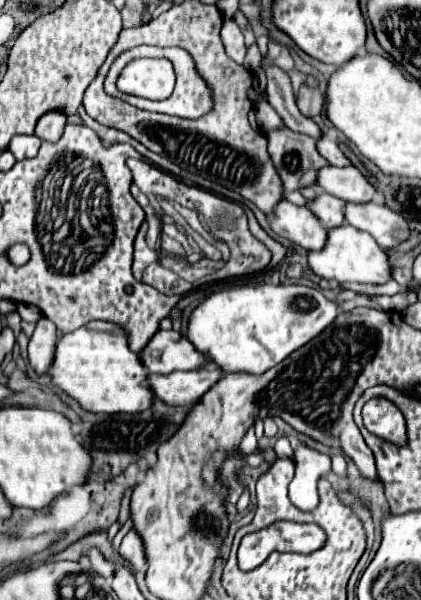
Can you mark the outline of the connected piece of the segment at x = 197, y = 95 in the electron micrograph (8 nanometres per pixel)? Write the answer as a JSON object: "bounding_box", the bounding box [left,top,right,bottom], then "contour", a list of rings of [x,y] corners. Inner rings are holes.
{"bounding_box":[104,45,212,119],"contour":[[[142,45],[142,47],[134,47],[132,51],[122,53],[122,55],[114,61],[114,65],[112,65],[112,69],[110,69],[110,73],[108,73],[106,81],[104,81],[104,90],[108,95],[122,99],[122,101],[126,101],[126,103],[130,105],[136,105],[139,109],[156,113],[166,113],[166,115],[176,115],[176,117],[186,117],[186,119],[196,119],[196,117],[208,113],[208,107],[212,107],[212,93],[208,91],[208,85],[198,77],[196,69],[194,69],[192,57],[190,57],[184,49],[178,49],[178,47],[158,49],[158,47]],[[138,57],[164,57],[164,59],[168,59],[168,61],[174,65],[174,71],[176,71],[176,87],[174,87],[174,93],[172,93],[168,99],[164,99],[164,101],[150,101],[150,99],[140,99],[140,97],[126,95],[126,93],[118,91],[118,87],[116,87],[118,75],[122,73],[122,69],[124,69],[132,59],[138,59]]]}

